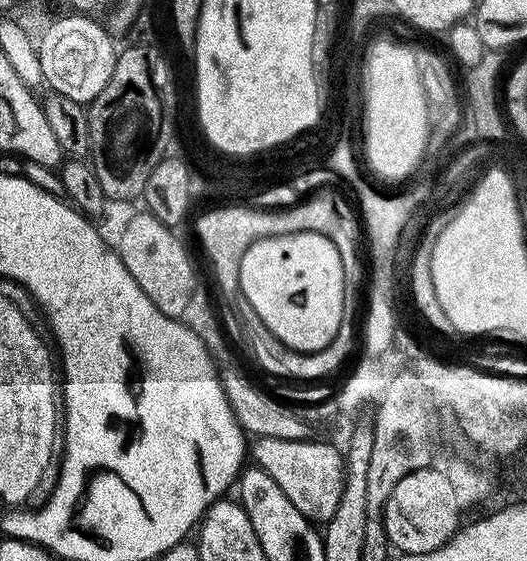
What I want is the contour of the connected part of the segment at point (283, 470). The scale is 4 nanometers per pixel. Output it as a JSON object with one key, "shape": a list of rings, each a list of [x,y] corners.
{"shape":[[[253,438],[249,444],[249,454],[252,461],[277,482],[295,509],[313,524],[325,524],[334,516],[342,496],[345,480],[344,455],[327,442],[313,441]]]}

